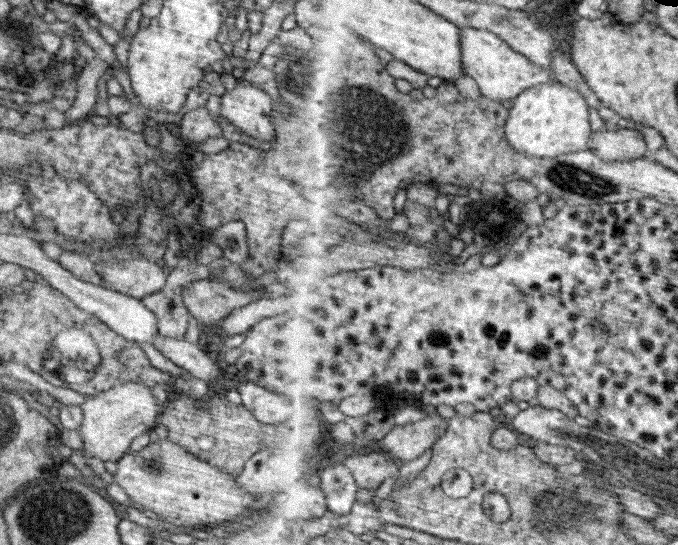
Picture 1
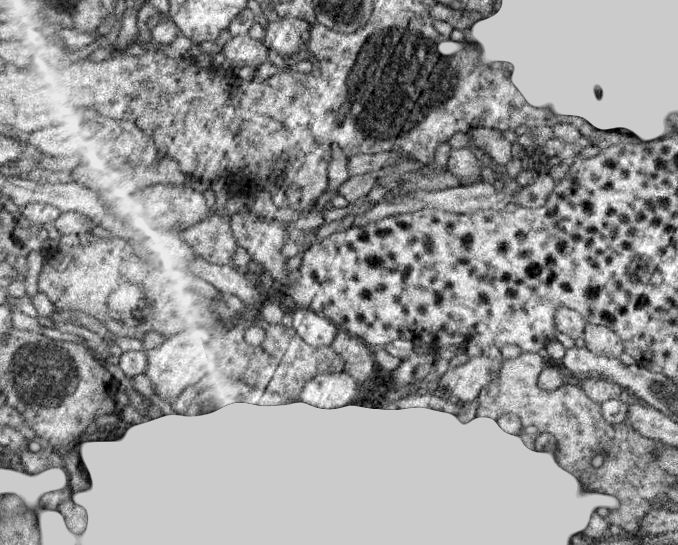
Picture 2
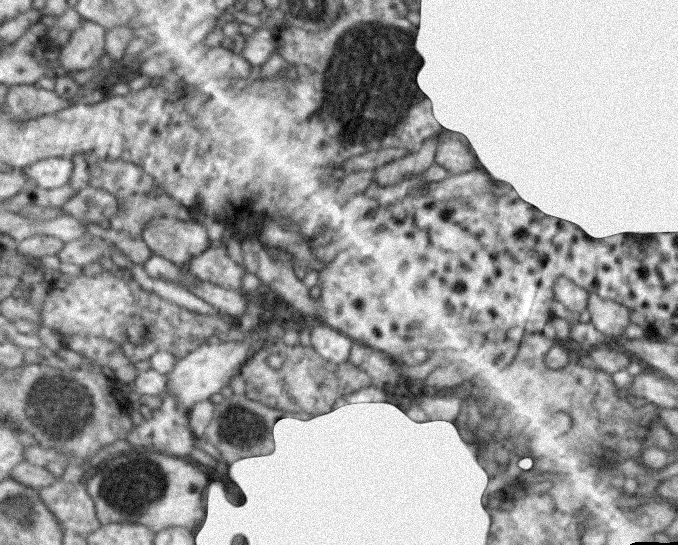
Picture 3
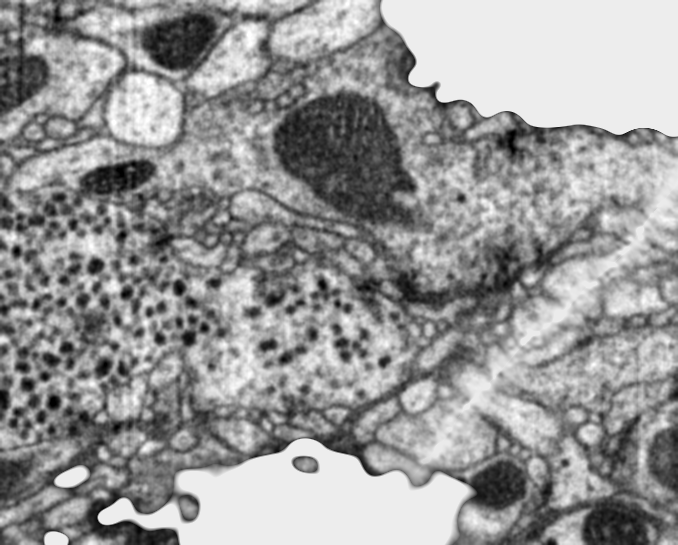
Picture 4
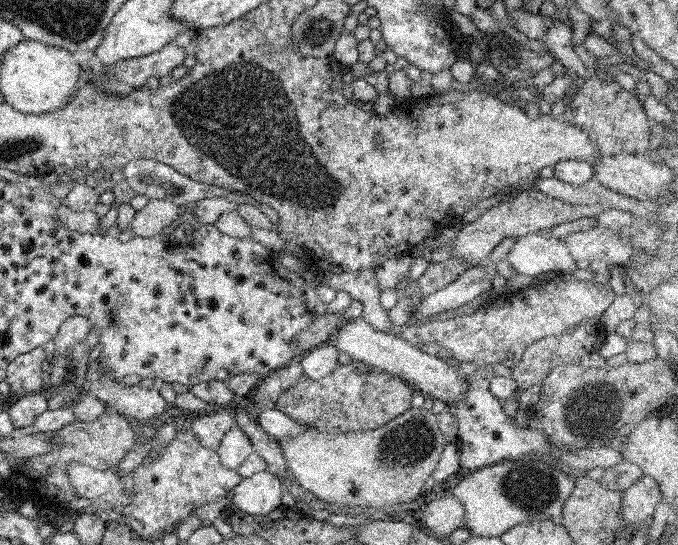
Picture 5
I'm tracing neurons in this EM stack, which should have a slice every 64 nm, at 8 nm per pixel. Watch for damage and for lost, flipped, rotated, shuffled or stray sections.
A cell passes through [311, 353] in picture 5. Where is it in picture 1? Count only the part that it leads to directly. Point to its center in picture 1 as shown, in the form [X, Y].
[270, 407]

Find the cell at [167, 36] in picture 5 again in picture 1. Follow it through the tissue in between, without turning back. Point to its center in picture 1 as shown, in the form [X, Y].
[502, 74]

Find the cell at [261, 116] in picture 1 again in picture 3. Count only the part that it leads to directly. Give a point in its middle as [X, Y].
[257, 49]

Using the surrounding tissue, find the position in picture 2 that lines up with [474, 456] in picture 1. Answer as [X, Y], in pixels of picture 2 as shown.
[523, 397]

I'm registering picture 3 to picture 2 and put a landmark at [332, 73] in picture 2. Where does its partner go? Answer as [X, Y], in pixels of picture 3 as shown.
[311, 76]

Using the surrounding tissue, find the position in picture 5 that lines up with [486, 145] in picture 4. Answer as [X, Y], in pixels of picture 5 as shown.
[386, 113]

